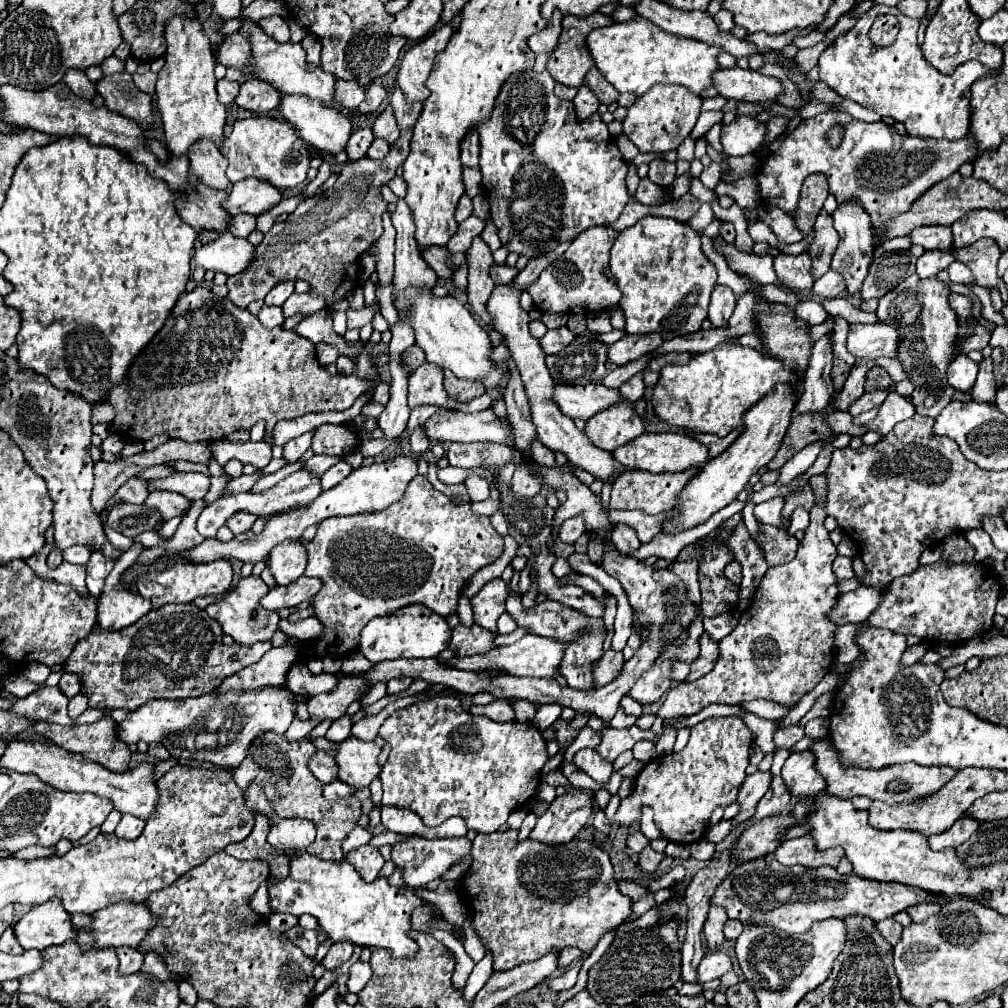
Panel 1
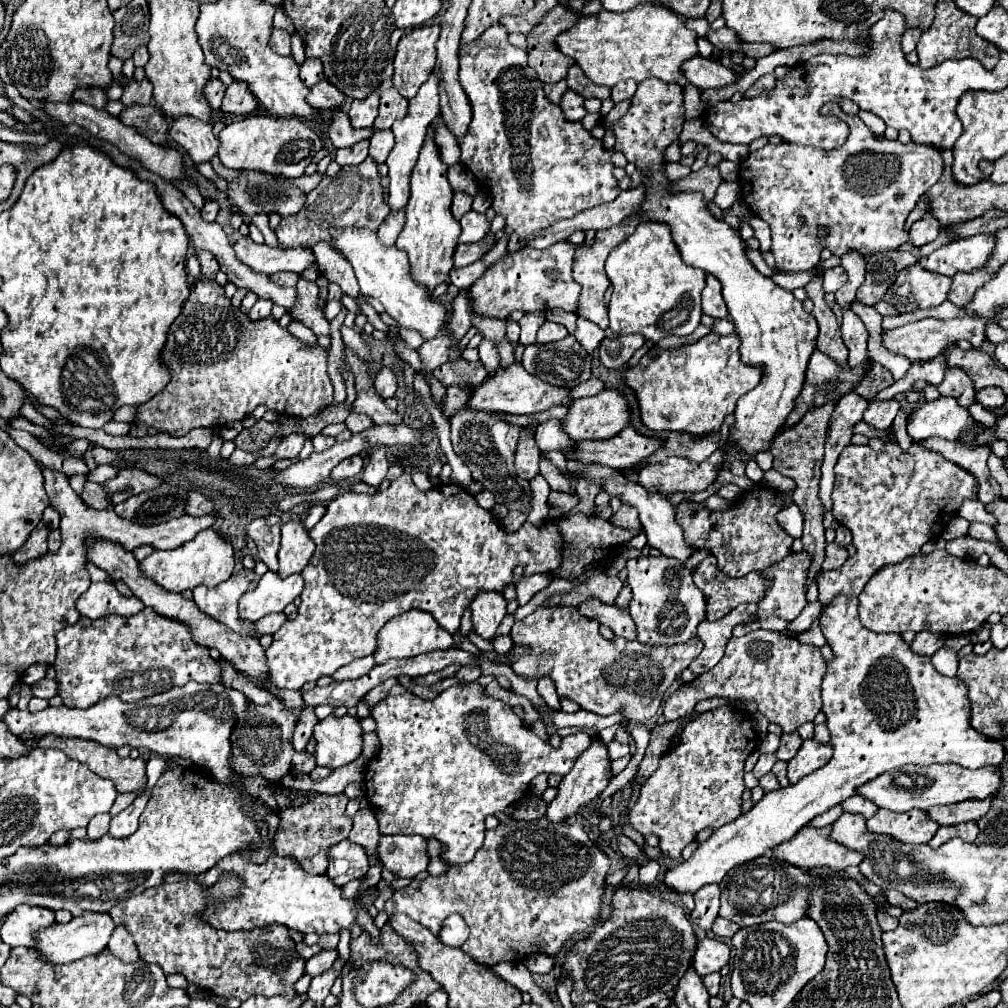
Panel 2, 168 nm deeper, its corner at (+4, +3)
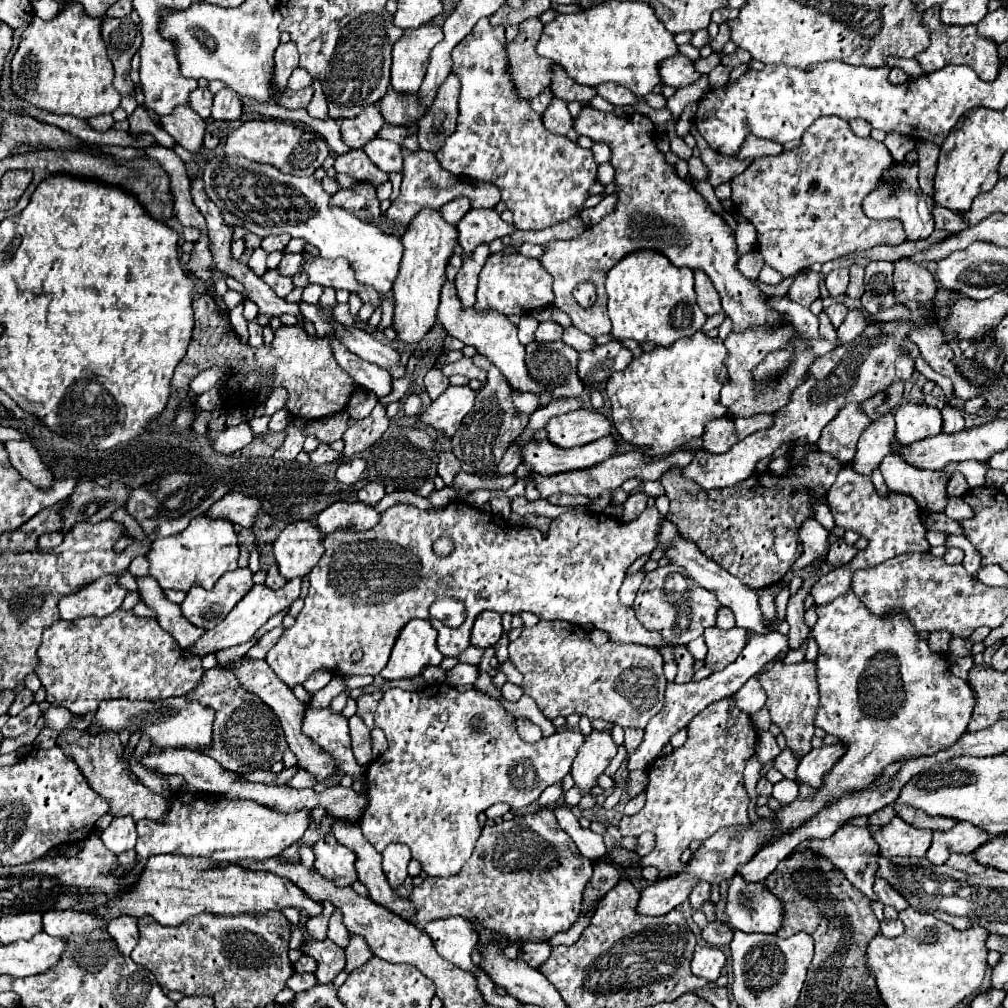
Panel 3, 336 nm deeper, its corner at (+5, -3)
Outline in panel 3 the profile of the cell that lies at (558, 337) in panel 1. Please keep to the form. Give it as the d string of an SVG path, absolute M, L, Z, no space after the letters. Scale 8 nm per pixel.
M544 321L544 323L538 323L538 329L536 329L536 339L538 341L554 341L554 339L560 339L562 337L562 327L554 321Z

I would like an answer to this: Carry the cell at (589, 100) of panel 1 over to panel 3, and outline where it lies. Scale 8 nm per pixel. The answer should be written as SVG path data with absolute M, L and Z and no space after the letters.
M556 97L550 101L548 109L542 113L542 119L544 119L544 127L556 135L566 135L572 129L572 121L574 121L566 107L566 101Z

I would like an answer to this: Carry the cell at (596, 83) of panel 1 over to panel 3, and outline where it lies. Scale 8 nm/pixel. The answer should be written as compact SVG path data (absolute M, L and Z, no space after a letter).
M552 65L550 91L558 99L564 99L564 101L580 101L580 103L588 103L596 95L596 91L592 87L574 83L566 75L566 71L562 71L562 67L558 67L558 65Z

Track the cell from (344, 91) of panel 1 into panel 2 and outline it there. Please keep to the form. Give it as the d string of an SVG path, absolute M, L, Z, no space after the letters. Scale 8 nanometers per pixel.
M327 79L319 81L317 85L313 85L307 99L311 101L313 107L323 109L323 111L325 111L325 109L329 109L329 111L339 109L339 107L347 101L347 97L345 97L335 85L331 85Z

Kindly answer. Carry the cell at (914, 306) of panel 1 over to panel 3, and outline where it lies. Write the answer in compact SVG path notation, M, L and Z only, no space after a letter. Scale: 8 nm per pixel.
M900 259L894 263L894 297L896 303L910 299L928 303L936 297L936 283L930 271L910 259Z

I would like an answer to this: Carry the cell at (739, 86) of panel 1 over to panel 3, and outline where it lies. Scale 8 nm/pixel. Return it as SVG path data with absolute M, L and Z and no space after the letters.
M672 55L664 61L660 61L658 73L660 73L660 81L674 89L686 87L700 77L700 73L696 73L692 61L684 55Z

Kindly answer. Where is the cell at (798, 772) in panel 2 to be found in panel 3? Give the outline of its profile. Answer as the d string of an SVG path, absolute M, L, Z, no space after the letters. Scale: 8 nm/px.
M822 745L820 749L812 749L806 759L798 765L798 781L810 783L812 787L822 787L824 777L830 773L830 769L838 763L838 759L846 753L846 747L840 745Z

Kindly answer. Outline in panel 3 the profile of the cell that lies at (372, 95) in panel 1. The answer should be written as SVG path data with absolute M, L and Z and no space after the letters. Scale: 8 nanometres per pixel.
M376 105L366 107L366 111L362 111L358 117L342 121L342 125L340 125L342 141L350 149L362 149L368 141L378 137L378 131L382 127L384 127L384 117L382 117L380 109Z

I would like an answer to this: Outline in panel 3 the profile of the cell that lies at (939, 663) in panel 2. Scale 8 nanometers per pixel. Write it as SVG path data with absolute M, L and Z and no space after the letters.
M946 653L946 659L948 659L948 663L950 663L950 673L966 681L966 679L968 679L968 671L974 667L974 661L972 661L972 657L958 659L958 657L954 657L954 655Z

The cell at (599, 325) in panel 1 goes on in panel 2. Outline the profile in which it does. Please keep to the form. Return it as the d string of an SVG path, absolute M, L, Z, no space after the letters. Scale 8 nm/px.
M579 317L575 337L579 337L579 343L585 345L585 349L591 349L591 353L593 353L599 347L601 339L605 337L605 331L597 323L593 323L585 317Z

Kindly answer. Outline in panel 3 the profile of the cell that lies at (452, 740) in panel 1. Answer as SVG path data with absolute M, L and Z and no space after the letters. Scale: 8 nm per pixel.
M442 683L442 685L428 685L428 687L420 689L420 691L404 691L404 689L390 689L390 691L386 691L384 697L380 699L380 703L378 703L378 709L374 713L374 721L376 721L376 727L380 727L386 733L388 751L382 753L378 759L374 759L370 769L366 769L366 785L368 785L368 801L370 801L370 805L364 811L364 815L362 815L358 825L362 829L362 835L380 853L390 843L404 843L404 845L408 845L410 853L412 853L412 859L416 859L422 865L422 871L426 871L430 877L452 877L452 875L456 875L462 869L466 859L470 859L470 855L474 851L474 845L478 841L478 835L480 835L480 825L476 821L478 813L486 811L492 803L508 803L514 809L522 809L522 807L534 803L548 785L554 785L554 783L562 781L564 775L570 771L574 755L576 755L576 751L578 751L578 747L580 747L582 739L584 739L584 735L580 731L562 729L562 731L556 731L550 737L542 737L536 743L526 743L526 741L520 739L520 735L516 731L516 717L512 713L508 713L502 707L500 701L486 697L484 693L480 693L476 689L458 691L456 687L450 687L446 683Z

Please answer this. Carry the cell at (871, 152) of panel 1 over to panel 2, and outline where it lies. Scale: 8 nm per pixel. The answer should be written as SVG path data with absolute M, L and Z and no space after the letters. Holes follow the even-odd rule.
M837 103L823 105L819 113L835 115L849 125L851 133L841 147L823 151L817 147L799 147L791 143L767 143L763 149L753 151L739 167L741 197L757 217L771 225L771 253L775 255L777 267L781 271L809 271L817 267L823 247L829 247L837 257L841 257L847 249L857 249L863 255L873 255L901 247L909 239L905 233L907 215L915 209L919 197L931 189L931 185L937 183L943 173L941 149L933 145L889 141L883 135L875 135L857 115L843 113ZM819 227L829 229L827 241L817 239Z

